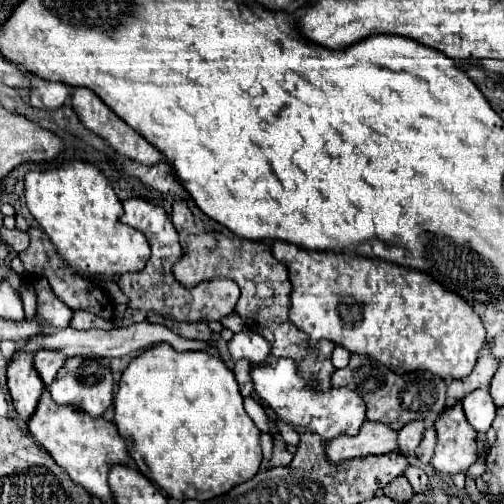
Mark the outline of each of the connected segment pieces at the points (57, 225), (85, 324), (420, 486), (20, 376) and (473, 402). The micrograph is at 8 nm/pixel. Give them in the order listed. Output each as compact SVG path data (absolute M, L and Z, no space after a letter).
M69 162L43 172L33 170L25 176L25 200L27 200L29 212L33 214L33 218L41 224L41 228L53 242L59 258L73 272L83 276L117 276L125 272L139 272L145 268L149 260L147 240L139 230L119 222L119 216L123 214L121 200L109 186L107 178L95 166L85 162Z
M75 312L71 318L71 326L77 330L89 330L89 328L101 328L101 318L89 314L89 312Z
M407 466L403 476L409 480L409 484L413 486L413 492L415 494L421 494L425 492L425 488L429 488L429 478L425 474L423 468L417 468L417 466Z
M17 356L7 366L7 384L13 398L13 406L23 422L27 422L37 410L37 402L45 392L41 378L33 372L33 356Z
M477 388L471 394L467 394L463 400L463 410L467 416L467 422L475 428L475 432L487 432L491 428L491 422L495 418L495 404L485 388Z

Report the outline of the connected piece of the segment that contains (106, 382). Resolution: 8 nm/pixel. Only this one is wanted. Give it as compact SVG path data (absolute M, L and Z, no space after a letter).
M93 356L67 358L67 362L57 372L55 380L47 386L47 390L55 404L67 404L77 410L83 410L93 418L99 418L113 404L113 378L109 370L109 360Z

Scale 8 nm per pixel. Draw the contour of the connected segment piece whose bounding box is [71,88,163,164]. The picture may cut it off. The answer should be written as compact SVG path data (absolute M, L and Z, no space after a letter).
M73 88L73 92L71 92L71 104L73 104L73 110L77 112L79 120L83 122L83 126L87 126L89 130L93 130L103 140L107 140L115 152L119 152L119 154L123 154L123 156L127 156L131 160L143 162L143 164L155 164L157 160L163 160L163 156L161 156L159 150L155 150L145 138L141 138L141 134L137 134L115 112L111 112L111 108L107 104L103 104L99 100L99 96L93 94L89 88Z

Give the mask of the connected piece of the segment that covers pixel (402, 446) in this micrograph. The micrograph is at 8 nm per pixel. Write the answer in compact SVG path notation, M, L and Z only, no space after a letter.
M423 420L405 424L405 428L401 428L399 436L397 436L397 452L401 452L403 456L409 456L409 458L417 458L415 450L417 450L417 446L421 442L423 430L425 430Z

